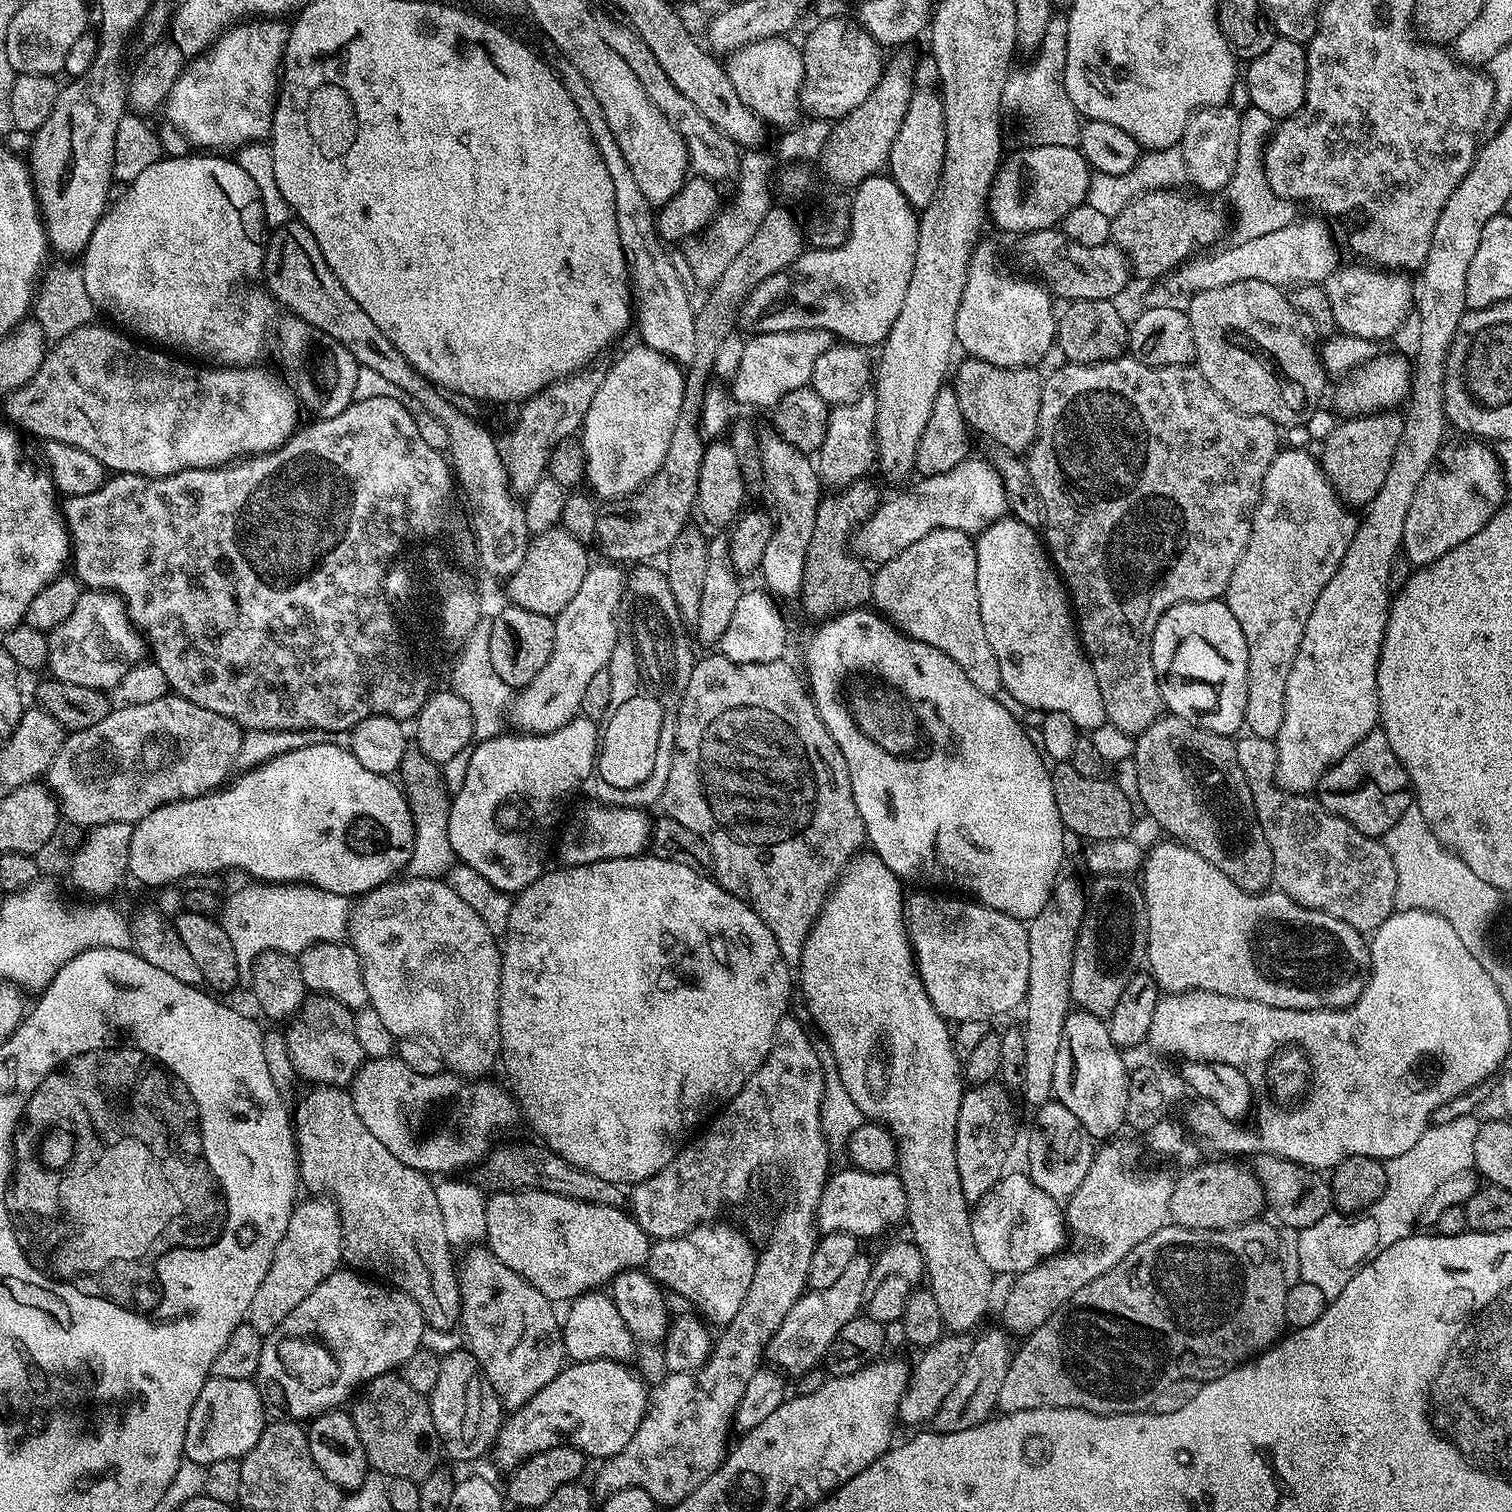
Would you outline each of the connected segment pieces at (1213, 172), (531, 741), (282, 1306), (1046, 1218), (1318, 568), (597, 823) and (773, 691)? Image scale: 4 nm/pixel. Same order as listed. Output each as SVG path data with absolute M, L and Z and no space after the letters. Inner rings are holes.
M1209 106L1197 108L1188 120L1178 147L1186 158L1188 180L1196 183L1201 193L1213 194L1227 189L1235 174L1235 162L1238 157L1238 130L1240 112L1232 106Z
M579 716L547 734L499 734L490 740L479 741L471 749L472 757L464 768L464 781L448 806L448 846L451 851L456 851L455 859L478 870L478 874L482 874L482 878L489 880L499 892L518 894L534 883L546 870L544 831L548 828L552 807L567 792L574 791L588 775L593 775L598 759L599 733L600 728L595 721Z
M328 1198L301 1199L292 1209L292 1217L286 1226L286 1234L282 1234L282 1242L274 1250L274 1258L270 1262L270 1270L266 1270L266 1278L262 1278L262 1286L258 1286L258 1294L254 1294L254 1302L248 1307L247 1319L261 1334L273 1332L280 1325L282 1318L314 1290L330 1273L341 1267L344 1259L344 1227L340 1221L340 1211L335 1203Z
M1025 1171L1011 1172L1005 1173L976 1202L971 1215L975 1244L983 1261L996 1274L1019 1274L1032 1269L1059 1253L1068 1238L1066 1214L1059 1199L1038 1187Z
M1288 448L1277 452L1274 462L1264 472L1264 482L1260 485L1260 502L1252 514L1252 529L1248 535L1248 544L1240 556L1234 574L1222 597L1230 614L1238 618L1242 634L1248 647L1248 697L1244 711L1244 723L1251 735L1275 738L1284 717L1284 695L1286 678L1290 666L1298 654L1306 622L1318 602L1318 594L1330 582L1336 573L1336 567L1342 562L1346 550L1356 533L1358 516L1345 504L1336 491L1332 481L1321 469L1319 459L1300 448Z
M611 803L606 804L588 804L585 808L580 808L576 812L576 821L565 830L560 836L560 860L559 863L564 866L573 864L589 864L590 862L598 862L599 860L609 860L610 858L626 858L627 856L639 856L649 847L652 838L653 817L648 817L649 813L643 808L629 808L627 806L613 806Z
M715 654L715 655L716 655L716 656L704 656L704 657L702 657L702 658L701 658L701 660L700 660L700 657L699 657L699 659L697 659L697 660L696 660L696 661L695 661L695 663L693 663L693 666L692 666L692 673L691 673L691 674L690 674L690 682L686 682L686 690L685 690L685 691L684 691L684 692L683 692L683 694L682 694L682 695L680 695L680 705L679 705L679 706L678 706L678 714L677 714L677 715L676 715L676 737L675 737L675 738L674 738L674 746L673 746L673 747L672 747L672 758L671 758L671 760L670 760L670 774L669 774L669 775L668 775L668 777L667 777L667 778L666 778L666 786L665 786L665 787L664 787L664 794L663 794L663 797L662 797L662 805L663 805L663 804L664 804L664 809L662 809L662 812L663 812L663 815L665 815L665 816L669 816L669 817L670 817L670 818L674 818L674 819L675 819L675 820L677 820L677 821L678 821L678 822L682 822L682 826L686 826L686 830L694 830L694 834L698 834L698 835L699 835L699 836L701 836L701 838L703 838L703 839L704 839L704 841L705 841L705 842L706 842L706 846L707 846L707 847L708 847L708 849L709 849L709 850L710 850L710 854L711 854L711 855L712 855L712 868L713 868L713 869L714 869L714 879L715 879L715 881L716 881L716 883L717 883L717 884L721 884L721 886L723 886L723 888L725 888L725 889L726 889L726 891L727 891L727 892L729 892L729 893L730 893L730 894L734 894L734 895L735 895L735 896L736 896L736 897L738 897L738 898L739 898L739 899L740 899L740 900L745 900L745 902L747 902L747 903L748 903L748 904L751 904L751 905L752 905L752 908L753 908L753 909L754 909L754 910L755 910L755 911L756 911L756 913L758 913L758 914L759 914L759 915L760 915L760 917L762 917L762 918L763 918L763 919L764 919L764 921L765 921L765 922L766 922L766 926L767 926L767 927L768 927L768 928L769 928L769 930L771 930L771 932L772 932L772 933L774 933L774 935L776 935L776 941L777 941L777 942L778 942L778 946L779 946L779 947L780 947L780 952L781 952L781 953L782 953L782 955L783 955L783 956L784 956L784 958L785 958L785 960L787 960L787 961L789 961L789 962L796 962L796 961L799 961L799 959L800 959L800 955L801 955L801 954L802 954L802 950L803 950L803 949L804 949L804 943L805 943L805 942L806 942L806 938L807 938L807 937L808 937L808 931L810 931L810 930L811 930L811 928L812 928L812 924L813 924L813 922L815 922L815 921L816 921L816 917L817 917L817 916L819 916L819 914L820 914L820 910L821 910L821 908L823 908L823 907L824 907L824 901L825 901L825 900L827 900L827 898L828 898L828 893L829 893L829 892L831 892L831 890L832 890L832 886L833 886L833 884L835 884L835 883L836 883L836 881L837 881L837 880L839 880L839 878L840 878L840 874L841 874L841 872L843 872L843 871L844 871L844 869L845 869L845 868L847 868L847 867L848 867L848 865L849 865L849 864L851 864L851 863L852 863L852 861L853 861L853 859L854 859L854 857L855 857L855 856L856 856L856 855L857 855L857 853L859 853L859 852L860 852L860 851L861 851L861 849L863 849L863 848L864 848L864 847L865 847L865 844L866 844L866 833L865 833L865 831L864 831L864 823L863 823L863 822L862 822L862 818L861 818L861 817L860 817L860 815L859 815L859 814L858 814L858 806L857 806L857 805L856 805L856 803L855 803L855 802L854 802L854 794L853 794L853 793L852 793L852 779L851 779L851 778L850 778L850 774L849 774L849 773L848 773L848 767L847 767L847 766L846 766L846 762L845 762L845 761L844 761L844 758L843 758L843 756L841 756L841 754L840 754L840 749L839 749L839 748L837 748L837 746L836 746L836 743L834 743L834 742L833 742L833 741L832 741L832 735L830 735L830 733L829 733L829 732L828 732L828 731L827 731L827 730L826 730L826 726L825 726L825 725L824 725L824 724L823 724L823 722L822 722L822 721L821 721L821 720L820 720L820 715L818 715L818 714L817 714L817 712L816 712L816 703L814 703L814 702L813 702L813 700L812 700L812 698L811 698L811 695L810 695L810 692L809 692L809 689L808 689L808 688L807 688L807 687L806 687L806 684L805 684L805 681L804 681L804 680L803 680L803 679L802 679L802 676L801 676L801 673L800 673L800 672L799 672L799 671L798 671L798 668L797 668L797 672L798 672L798 673L796 673L796 668L795 668L795 666L794 666L794 665L792 665L792 664L787 664L787 662L786 662L786 661L787 661L787 659L784 659L784 658L781 658L781 659L779 659L779 660L767 660L767 661L766 661L766 662L754 662L754 663L753 663L753 664L736 664L736 663L734 663L734 661L732 661L732 660L731 660L731 658L729 658L729 657L728 657L728 656L725 656L725 655L723 655L723 654Z

